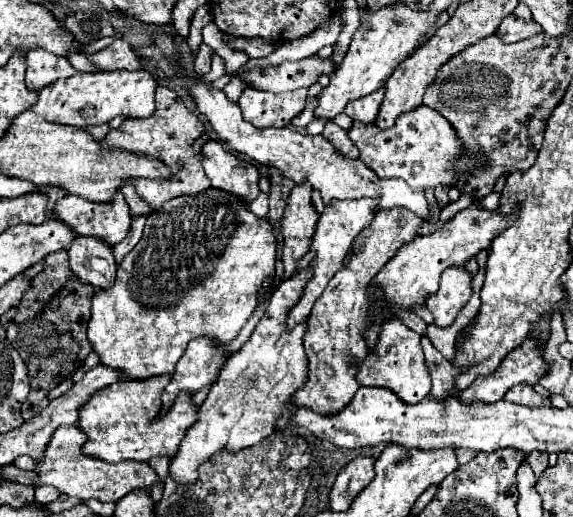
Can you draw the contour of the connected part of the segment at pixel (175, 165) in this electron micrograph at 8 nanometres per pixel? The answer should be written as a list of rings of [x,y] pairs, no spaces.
[[[157,87],[155,93],[155,113],[147,119],[125,119],[121,127],[113,129],[107,133],[107,137],[101,141],[101,147],[115,147],[131,153],[141,153],[141,155],[153,155],[155,159],[161,159],[165,167],[169,167],[169,173],[173,179],[137,179],[133,185],[139,197],[153,209],[159,209],[165,201],[175,199],[179,195],[195,195],[205,189],[209,189],[209,177],[205,175],[201,167],[201,157],[199,153],[191,151],[191,143],[203,135],[203,123],[185,107],[183,99],[167,89],[167,87]]]

